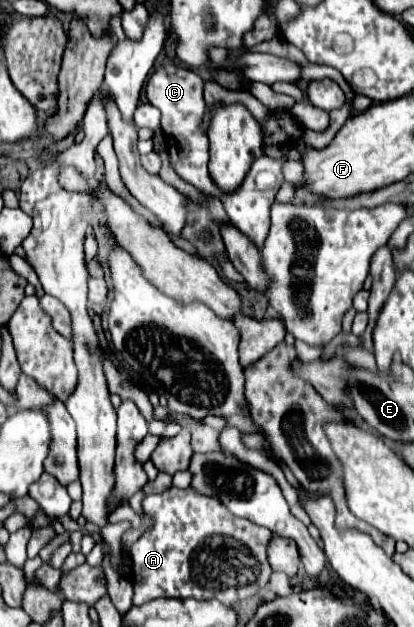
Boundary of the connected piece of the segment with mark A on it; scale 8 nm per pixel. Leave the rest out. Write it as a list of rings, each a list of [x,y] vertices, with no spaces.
[[[170,485],[166,491],[162,493],[150,493],[150,495],[144,495],[142,499],[142,509],[144,513],[148,513],[152,519],[154,519],[154,527],[142,535],[136,543],[132,543],[128,555],[130,555],[130,579],[132,579],[132,585],[134,585],[134,605],[144,605],[148,601],[154,601],[154,599],[160,599],[160,597],[178,597],[178,599],[188,599],[188,597],[194,597],[194,599],[218,599],[222,601],[224,605],[230,605],[234,607],[240,599],[244,597],[250,597],[254,595],[256,591],[260,591],[268,579],[270,579],[270,565],[268,565],[268,559],[266,559],[266,545],[272,537],[272,533],[264,527],[258,527],[246,519],[240,519],[240,517],[234,517],[232,513],[226,513],[226,509],[222,509],[222,505],[218,505],[218,501],[210,501],[210,497],[198,497],[198,493],[194,493],[192,489],[178,489],[174,485]]]

